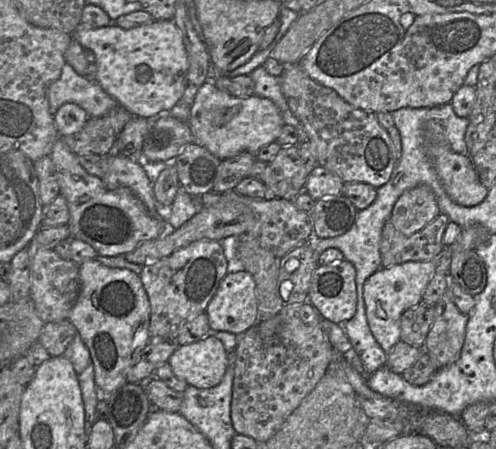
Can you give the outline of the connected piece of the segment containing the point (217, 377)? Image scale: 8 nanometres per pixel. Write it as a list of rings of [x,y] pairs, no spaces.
[[[211,333],[197,342],[180,346],[167,362],[190,386],[206,389],[222,381],[230,364],[230,353]]]

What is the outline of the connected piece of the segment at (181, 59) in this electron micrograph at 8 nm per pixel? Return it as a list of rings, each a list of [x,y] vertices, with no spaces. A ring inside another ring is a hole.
[[[173,18],[170,20],[154,20],[149,24],[130,29],[121,28],[115,23],[100,28],[84,27],[80,25],[73,32],[72,38],[76,39],[84,49],[89,49],[94,52],[97,65],[96,82],[109,96],[114,98],[118,104],[126,108],[134,117],[158,118],[159,115],[169,114],[170,110],[181,100],[186,87],[186,74],[189,68],[189,61],[182,33],[173,22]]]

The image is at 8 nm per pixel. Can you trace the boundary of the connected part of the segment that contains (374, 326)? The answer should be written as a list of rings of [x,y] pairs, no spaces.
[[[439,258],[428,261],[409,261],[391,267],[381,267],[364,284],[364,301],[367,319],[378,343],[385,352],[400,341],[401,317],[407,310],[416,307],[424,290],[436,273]]]

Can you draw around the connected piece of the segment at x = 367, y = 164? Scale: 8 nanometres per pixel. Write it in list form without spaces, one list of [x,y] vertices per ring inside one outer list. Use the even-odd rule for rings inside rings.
[[[299,64],[286,67],[280,75],[280,85],[291,112],[305,127],[320,166],[338,175],[344,183],[360,182],[377,189],[389,181],[396,167],[395,147],[388,130],[379,123],[375,113],[353,107],[336,91],[312,79]]]

